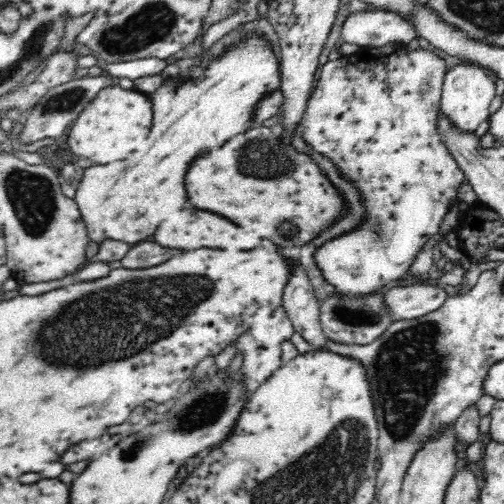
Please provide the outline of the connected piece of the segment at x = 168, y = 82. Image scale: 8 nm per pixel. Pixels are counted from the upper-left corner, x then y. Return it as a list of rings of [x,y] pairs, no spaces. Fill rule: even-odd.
[[[255,33],[248,35],[244,43],[230,48],[220,59],[212,60],[207,67],[201,65],[182,77],[164,79],[156,92],[147,94],[152,105],[152,122],[144,132],[146,138],[142,138],[142,144],[122,160],[86,168],[76,186],[73,200],[82,215],[89,241],[101,244],[102,240],[122,240],[130,245],[152,236],[156,228],[130,228],[130,222],[132,226],[158,226],[168,218],[170,208],[180,210],[186,204],[184,176],[192,160],[206,150],[218,150],[222,142],[250,129],[252,108],[264,96],[264,92],[278,90],[278,86],[279,64],[272,53],[272,46]]]

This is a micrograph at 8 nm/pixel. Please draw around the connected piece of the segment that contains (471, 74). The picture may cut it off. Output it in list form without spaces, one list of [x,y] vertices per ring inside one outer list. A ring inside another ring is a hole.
[[[462,63],[450,69],[445,76],[441,90],[441,102],[439,115],[446,117],[452,127],[456,127],[460,133],[474,133],[474,130],[482,122],[490,118],[490,102],[496,96],[496,83],[491,76],[480,65]]]

